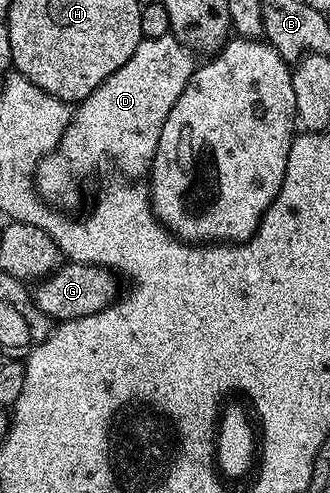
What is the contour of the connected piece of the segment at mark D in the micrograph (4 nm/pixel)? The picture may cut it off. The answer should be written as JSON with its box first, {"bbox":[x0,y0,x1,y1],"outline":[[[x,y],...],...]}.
{"bbox":[35,34,197,208],"outline":[[[174,34],[156,38],[144,38],[137,44],[133,56],[113,72],[106,80],[93,91],[88,98],[83,99],[74,107],[71,122],[65,128],[57,148],[51,154],[46,154],[35,167],[35,188],[40,198],[55,208],[71,208],[79,198],[79,189],[83,186],[83,178],[98,172],[102,166],[116,166],[120,175],[128,179],[137,180],[150,171],[155,153],[157,140],[161,140],[161,128],[165,128],[165,119],[177,104],[177,96],[185,92],[185,84],[193,76],[197,65],[197,58],[191,47],[179,41]]]}

